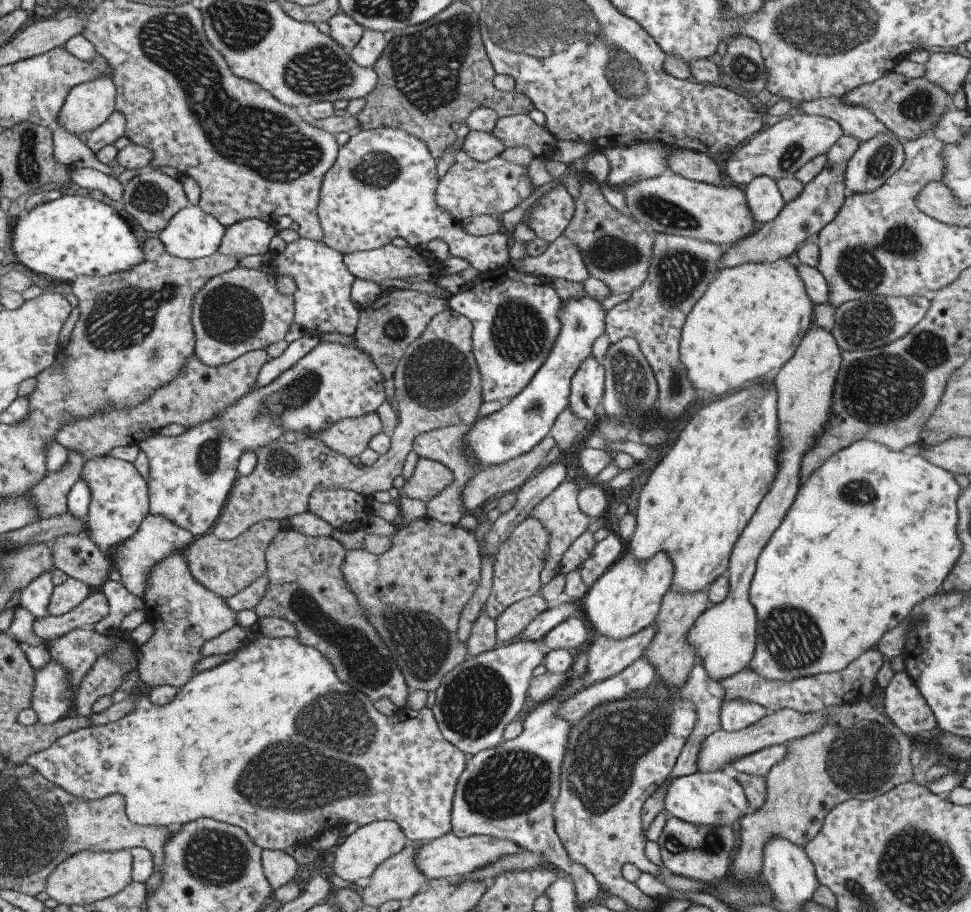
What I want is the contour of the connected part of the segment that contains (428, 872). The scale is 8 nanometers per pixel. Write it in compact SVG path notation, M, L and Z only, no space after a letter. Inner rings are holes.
M449 832L421 844L414 854L414 859L416 867L426 876L426 880L446 878L451 881L486 867L497 859L519 852L523 852L523 850L507 839L496 839L487 835L458 837Z

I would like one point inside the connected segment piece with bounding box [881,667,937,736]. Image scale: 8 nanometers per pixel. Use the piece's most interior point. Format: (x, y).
(903, 705)

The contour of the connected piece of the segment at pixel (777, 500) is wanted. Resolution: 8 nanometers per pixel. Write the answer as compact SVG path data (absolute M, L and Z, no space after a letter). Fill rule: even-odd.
M811 325L797 345L794 355L770 379L776 390L778 470L769 490L754 510L746 528L740 532L730 552L725 572L728 578L727 596L704 610L695 619L686 636L686 642L696 653L697 662L716 683L747 668L751 660L756 641L756 614L748 601L748 586L761 549L781 524L798 491L801 459L830 421L831 395L840 367L840 351L831 333Z

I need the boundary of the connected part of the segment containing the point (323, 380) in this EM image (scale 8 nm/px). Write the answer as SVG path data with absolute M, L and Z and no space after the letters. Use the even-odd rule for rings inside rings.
M320 340L315 348L281 372L267 386L258 389L254 387L217 417L188 427L181 435L163 436L159 432L147 435L137 445L148 462L148 477L145 480L148 486L148 513L171 519L171 522L188 530L192 536L204 535L219 516L227 493L237 477L238 458L245 449L256 452L257 448L282 437L283 431L312 436L342 418L355 418L376 412L376 408L385 400L382 381L383 378L371 359L356 346L346 347Z

